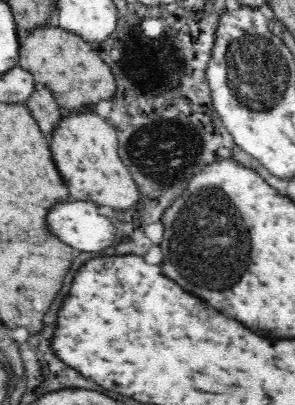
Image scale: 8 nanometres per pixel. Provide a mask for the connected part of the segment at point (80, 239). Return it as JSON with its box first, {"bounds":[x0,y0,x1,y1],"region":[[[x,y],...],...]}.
{"bounds":[47,201,117,254],"region":[[[89,201],[57,204],[53,210],[49,211],[47,222],[49,222],[53,235],[77,252],[87,252],[87,254],[103,252],[103,250],[111,248],[117,240],[117,232],[113,228],[113,224],[109,222],[109,218],[99,212],[96,204]]]}

